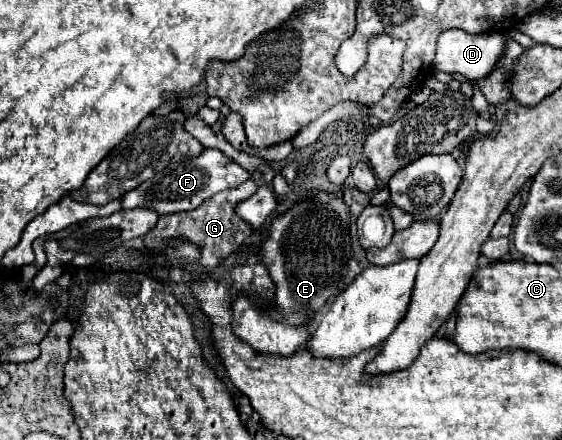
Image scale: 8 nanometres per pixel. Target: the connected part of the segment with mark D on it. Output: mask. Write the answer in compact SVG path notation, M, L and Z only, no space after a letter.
M445 30L445 34L439 36L437 40L437 52L435 52L435 60L433 60L433 70L441 70L441 72L455 72L461 74L469 80L479 80L483 76L487 76L505 46L505 38L499 32L489 32L489 34L467 34L463 30Z

